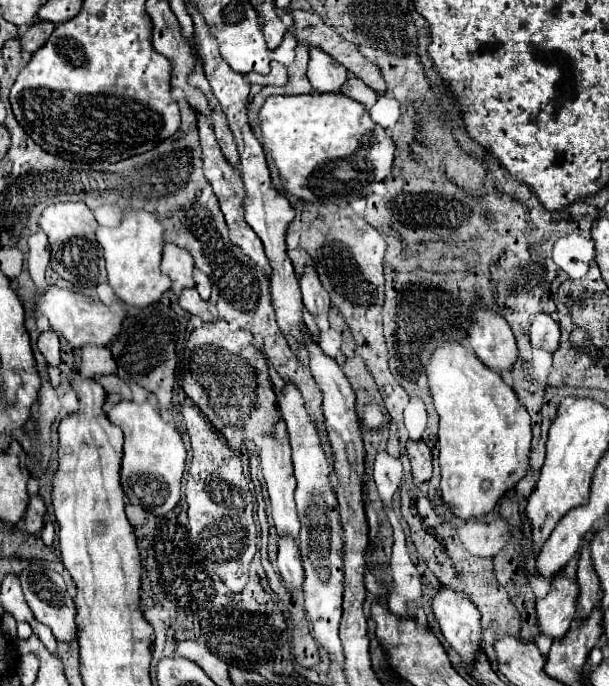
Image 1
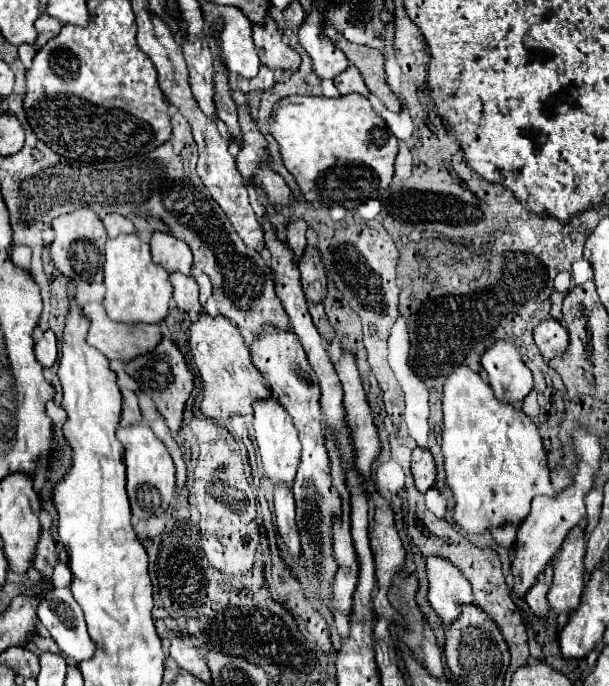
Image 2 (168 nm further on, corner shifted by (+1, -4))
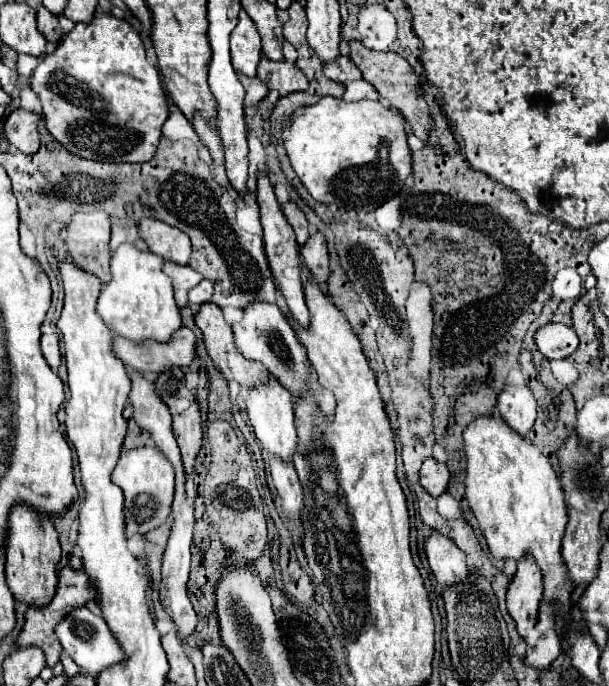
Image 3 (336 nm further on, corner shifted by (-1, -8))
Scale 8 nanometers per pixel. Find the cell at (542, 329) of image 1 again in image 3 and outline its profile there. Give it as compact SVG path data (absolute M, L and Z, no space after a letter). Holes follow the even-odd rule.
M548 323L536 331L536 345L548 359L566 359L578 349L578 337L568 325Z

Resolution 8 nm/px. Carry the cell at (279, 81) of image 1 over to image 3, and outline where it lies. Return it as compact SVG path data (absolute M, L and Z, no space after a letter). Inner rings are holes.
M240 75L240 83L242 83L244 89L246 89L246 97L244 97L244 105L246 105L246 107L248 107L248 105L256 105L256 103L262 101L262 99L266 97L266 93L268 93L266 83L262 83L258 77L248 79L248 77Z

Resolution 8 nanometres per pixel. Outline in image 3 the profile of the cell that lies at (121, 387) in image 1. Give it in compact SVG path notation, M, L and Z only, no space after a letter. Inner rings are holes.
M128 403L126 409L124 409L124 419L128 421L128 433L126 433L126 437L124 437L124 447L126 447L126 449L132 449L132 447L142 447L142 445L146 445L146 441L150 439L150 433L144 431L144 429L134 421L130 403Z

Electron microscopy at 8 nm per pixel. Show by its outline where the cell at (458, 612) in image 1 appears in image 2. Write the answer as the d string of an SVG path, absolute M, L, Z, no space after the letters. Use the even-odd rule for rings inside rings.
M430 555L426 559L428 569L428 601L442 617L444 625L452 623L460 613L460 603L472 601L472 587L462 571L448 559Z

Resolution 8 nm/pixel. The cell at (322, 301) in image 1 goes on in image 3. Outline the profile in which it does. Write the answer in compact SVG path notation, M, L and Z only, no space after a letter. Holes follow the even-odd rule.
M312 233L306 245L302 247L302 263L312 275L316 283L326 283L328 281L328 249L326 249L326 239L322 233Z

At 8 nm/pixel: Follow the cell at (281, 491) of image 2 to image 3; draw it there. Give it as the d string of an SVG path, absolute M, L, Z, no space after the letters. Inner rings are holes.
M272 459L270 469L272 469L272 481L276 485L280 499L282 499L282 513L290 521L302 523L300 513L304 507L304 489L300 485L300 479L296 475L294 465L282 463L280 459Z

